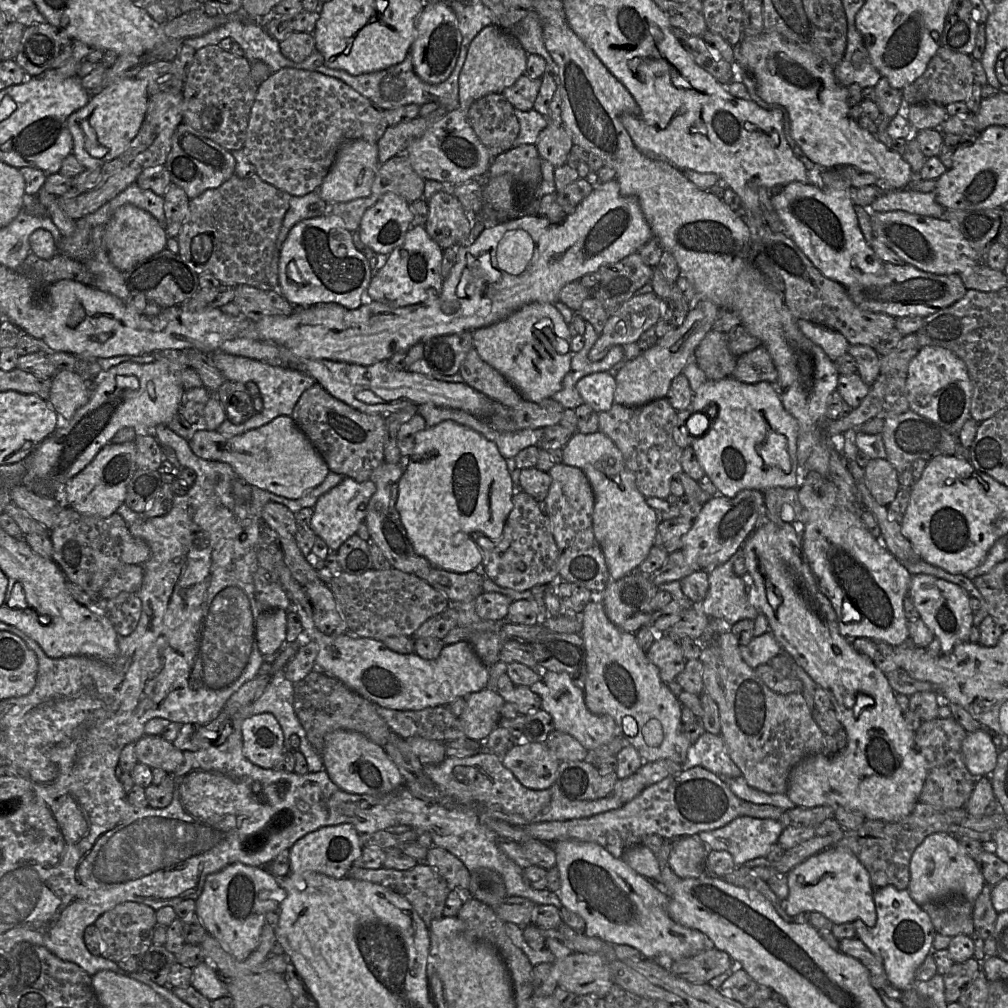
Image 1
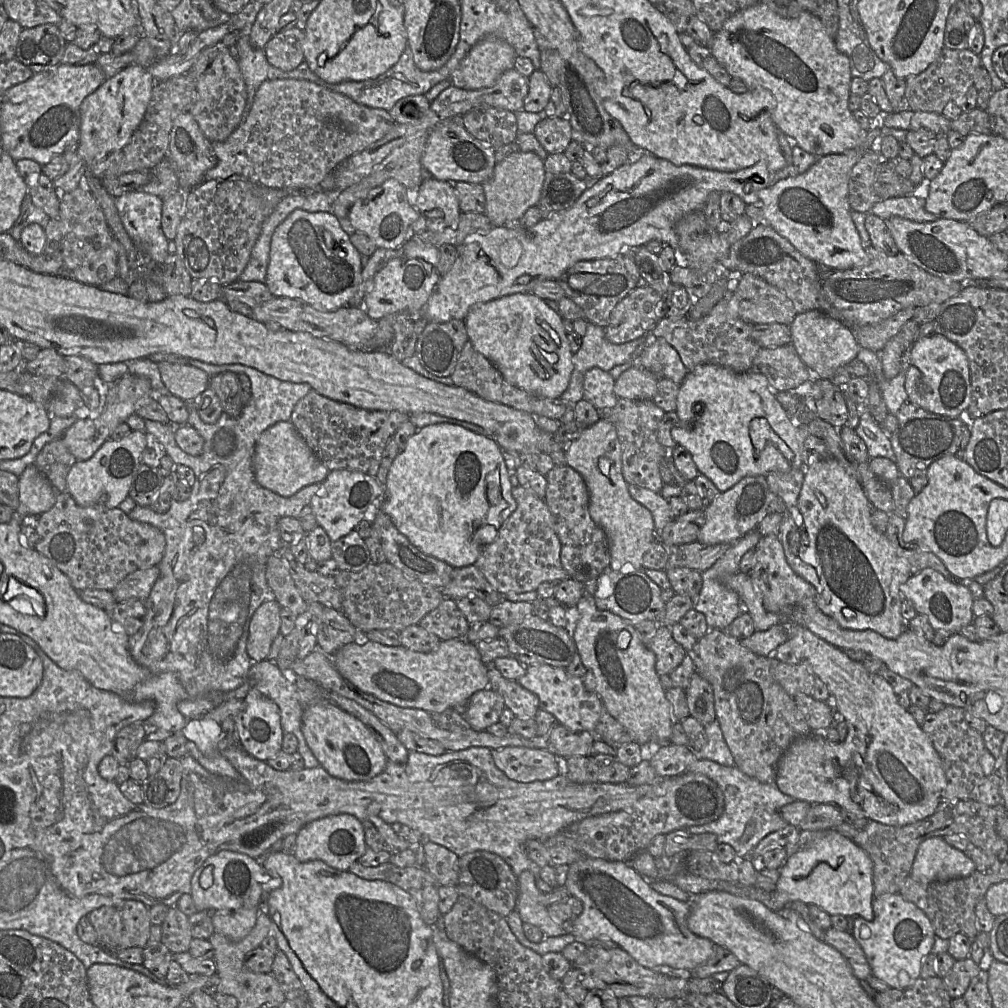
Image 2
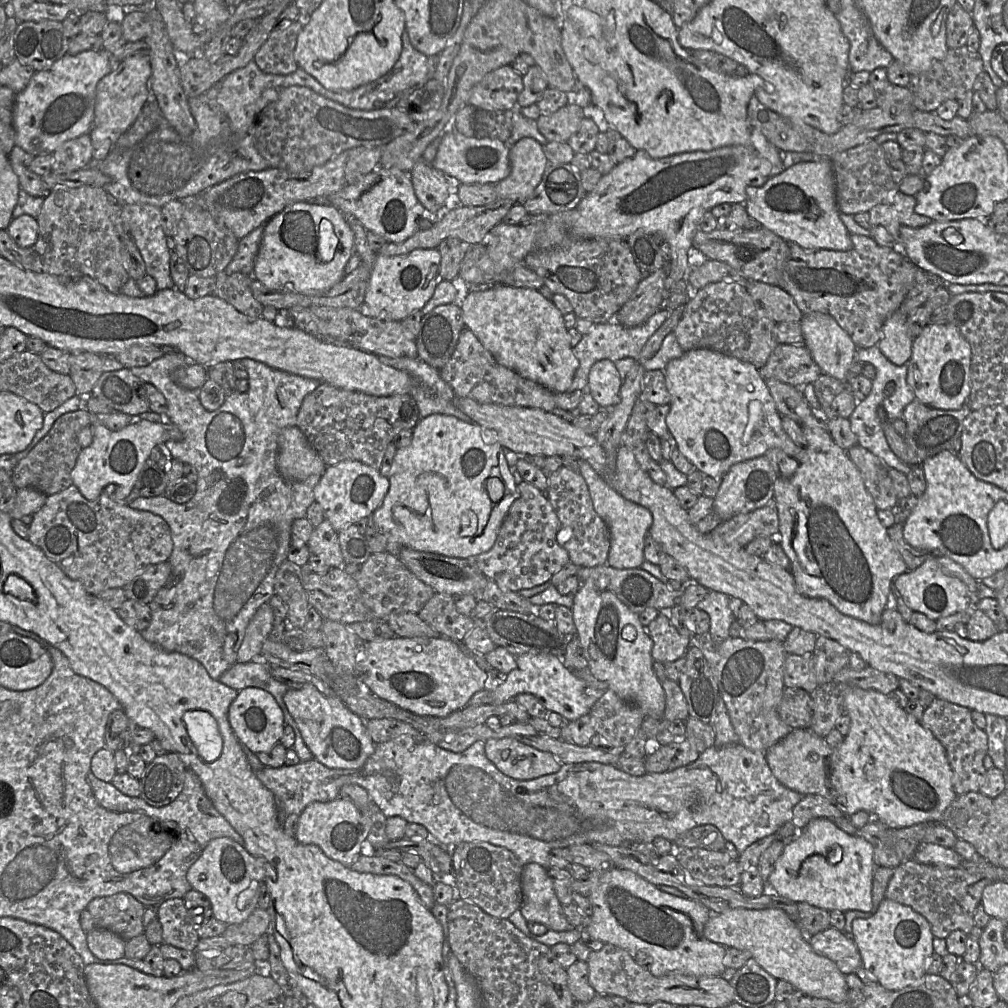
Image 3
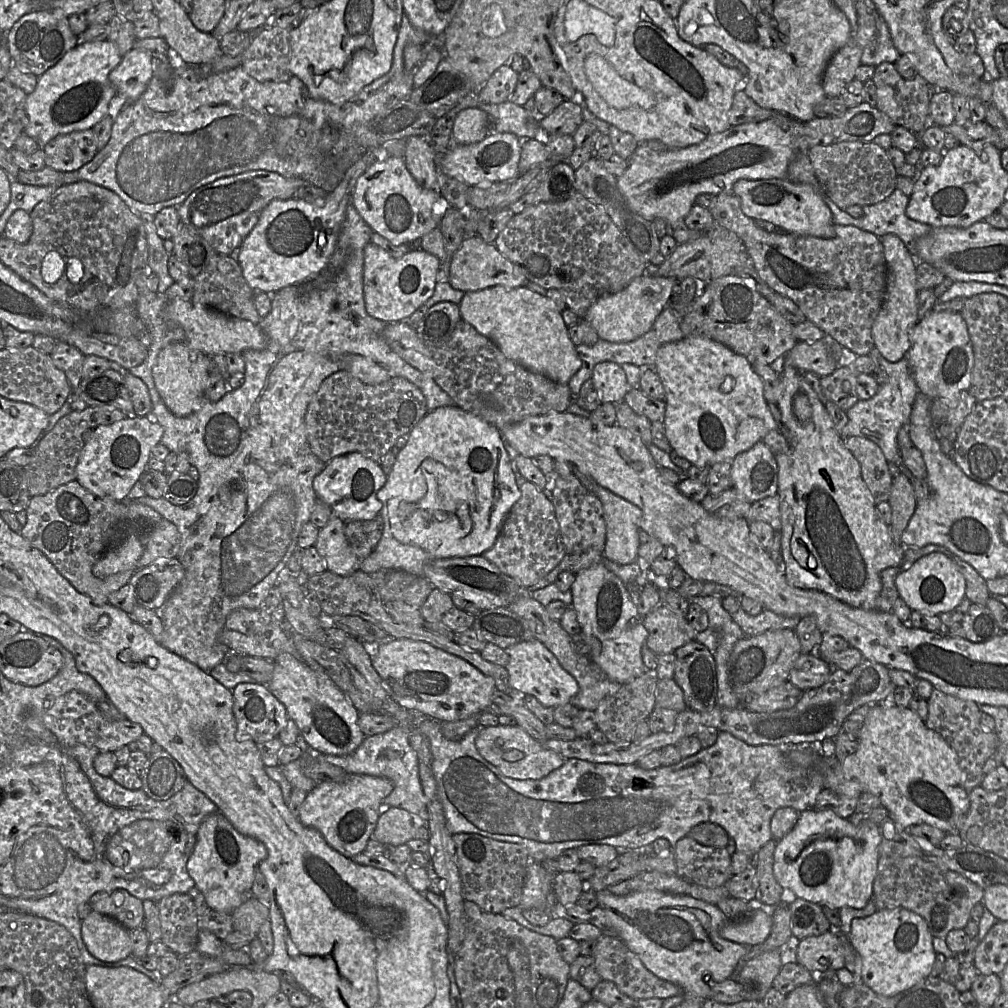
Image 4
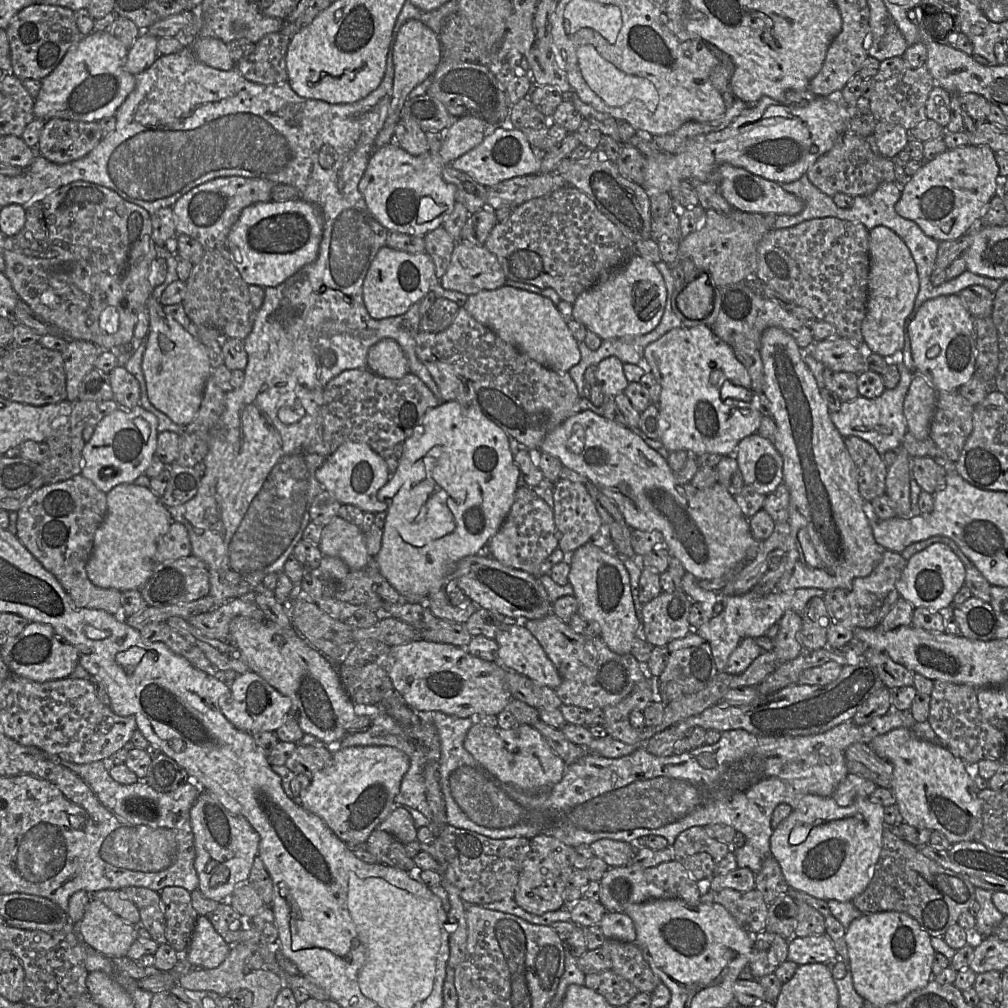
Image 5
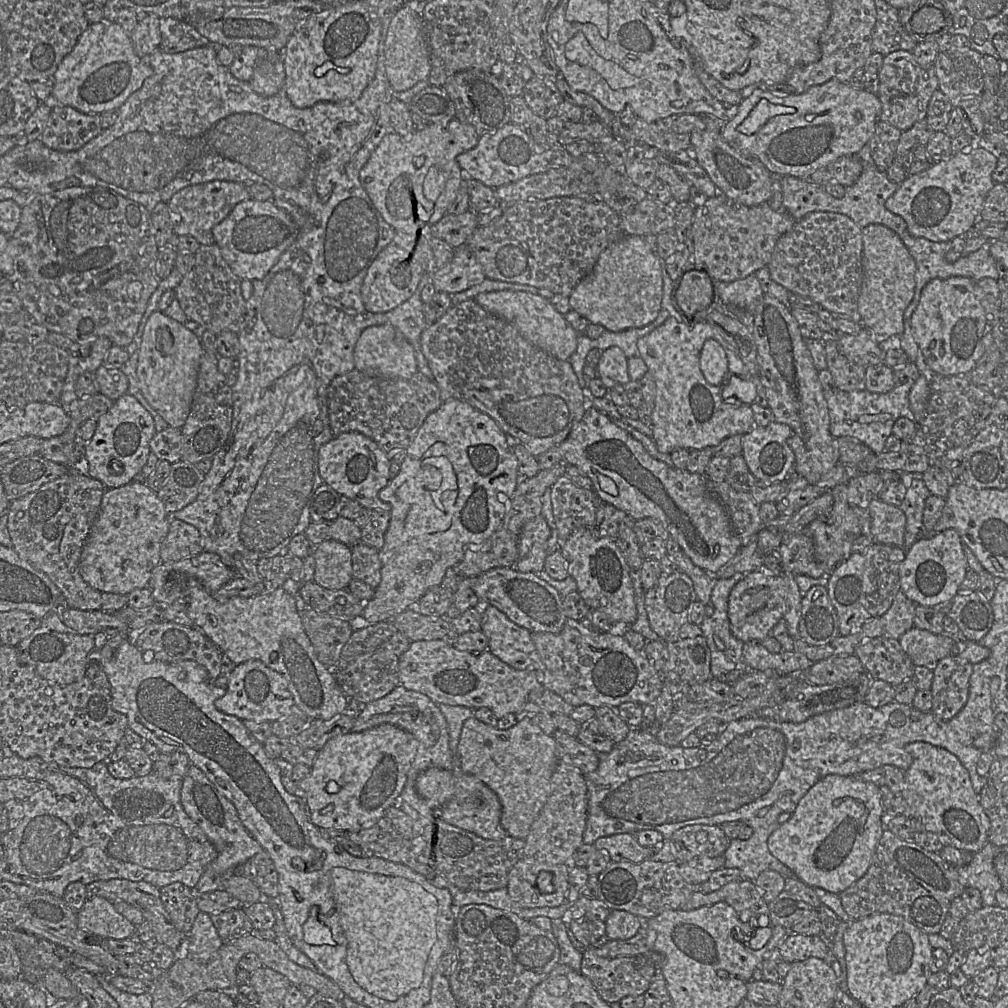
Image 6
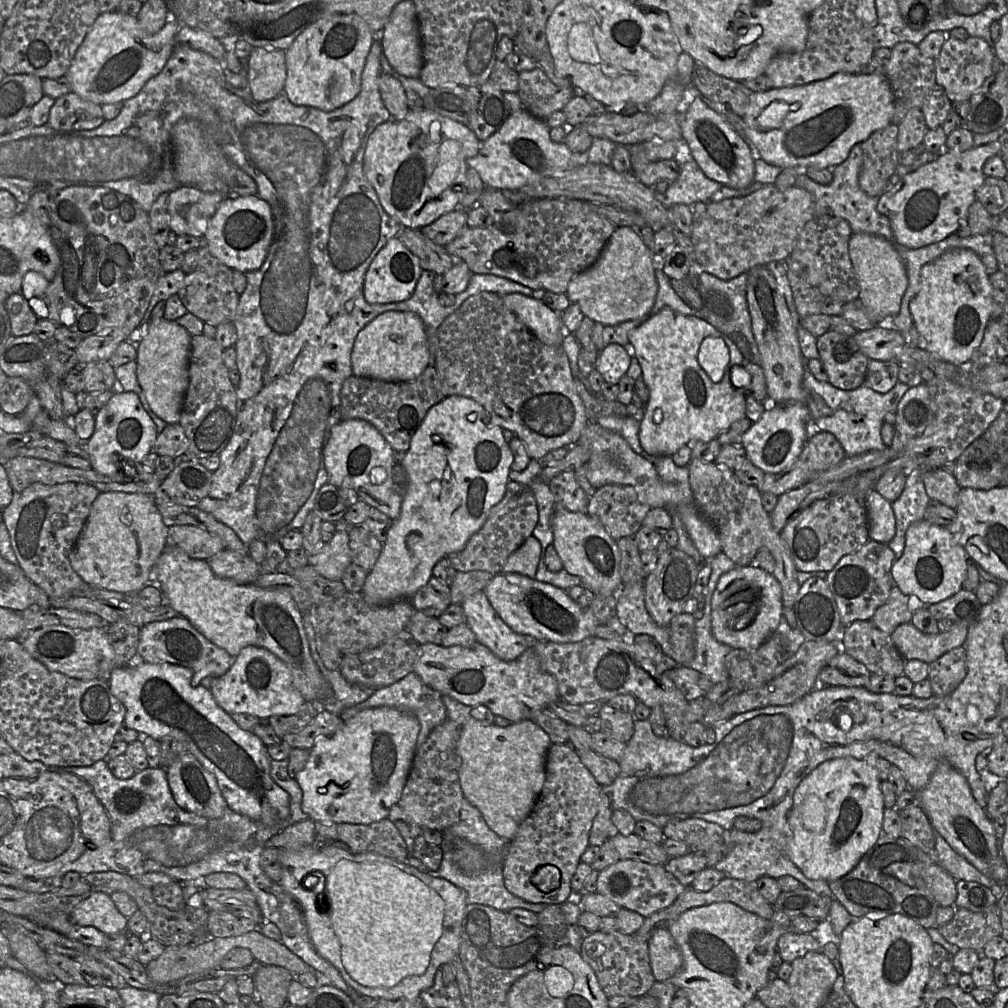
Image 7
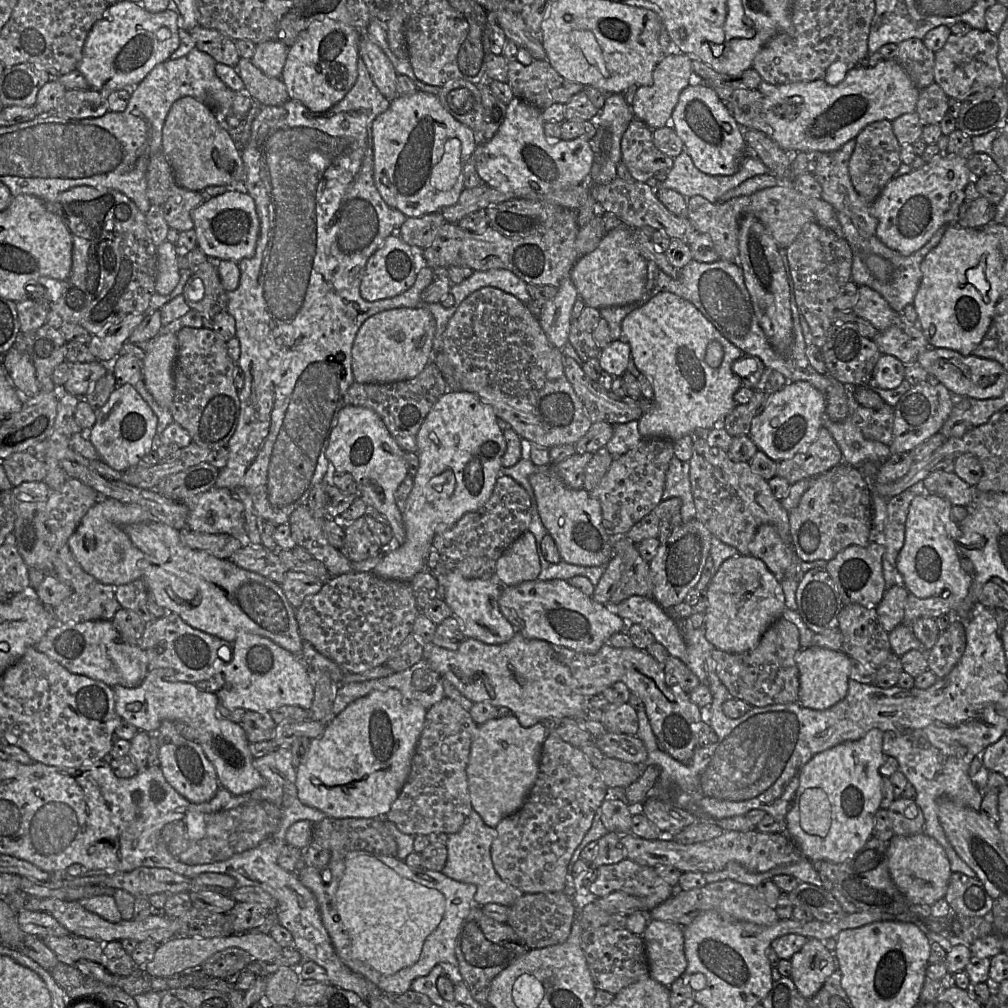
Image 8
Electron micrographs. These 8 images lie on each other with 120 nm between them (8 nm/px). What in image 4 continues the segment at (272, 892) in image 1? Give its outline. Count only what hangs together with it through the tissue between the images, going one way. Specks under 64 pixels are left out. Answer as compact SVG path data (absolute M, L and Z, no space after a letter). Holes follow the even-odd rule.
M216 812L202 821L187 862L187 870L195 881L195 886L202 891L210 909L232 913L253 897L255 871L266 858L267 849L261 841L242 835L222 813Z

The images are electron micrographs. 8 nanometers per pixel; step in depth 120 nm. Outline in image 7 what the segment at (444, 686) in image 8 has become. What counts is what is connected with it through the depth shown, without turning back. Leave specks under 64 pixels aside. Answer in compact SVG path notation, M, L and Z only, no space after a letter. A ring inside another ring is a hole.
M410 672L401 680L375 690L370 697L355 707L357 711L350 718L362 710L380 706L399 709L414 715L418 719L420 731L416 741L417 748L425 742L429 733L447 718L463 726L470 718L472 709L471 706L465 705L449 695L441 695L440 692L426 685L415 672Z

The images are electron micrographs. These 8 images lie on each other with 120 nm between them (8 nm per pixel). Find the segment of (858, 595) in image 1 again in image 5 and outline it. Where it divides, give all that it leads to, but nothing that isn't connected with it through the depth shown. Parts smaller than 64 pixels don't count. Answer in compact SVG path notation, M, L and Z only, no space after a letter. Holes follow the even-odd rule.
M768 327L760 340L764 368L763 392L771 403L776 425L774 445L783 459L783 482L790 492L790 534L787 541L786 570L775 591L818 588L824 591L850 589L856 578L866 577L883 558L885 549L874 538L872 515L859 491L857 470L842 436L830 419L830 411L817 382L802 358L802 348L780 327Z

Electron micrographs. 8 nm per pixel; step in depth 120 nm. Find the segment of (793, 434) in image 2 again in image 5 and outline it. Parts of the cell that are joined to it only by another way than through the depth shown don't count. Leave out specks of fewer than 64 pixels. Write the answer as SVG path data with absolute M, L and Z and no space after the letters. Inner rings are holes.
M698 325L694 327L683 326L671 329L656 341L648 344L644 350L644 359L646 359L647 362L649 363L651 372L653 373L653 375L655 376L655 378L657 379L661 386L660 399L657 405L659 410L660 441L664 444L664 446L670 452L675 450L687 450L688 452L690 452L690 455L694 456L698 456L697 454L703 453L716 453L721 454L723 456L730 456L736 458L736 447L738 443L743 438L757 432L763 415L759 410L759 401L757 393L755 393L752 388L751 377L747 369L736 357L732 347L728 343L720 339L707 325ZM726 380L730 380L735 385L742 386L749 390L752 390L754 392L753 399L749 402L733 399L722 400L720 390L723 383Z

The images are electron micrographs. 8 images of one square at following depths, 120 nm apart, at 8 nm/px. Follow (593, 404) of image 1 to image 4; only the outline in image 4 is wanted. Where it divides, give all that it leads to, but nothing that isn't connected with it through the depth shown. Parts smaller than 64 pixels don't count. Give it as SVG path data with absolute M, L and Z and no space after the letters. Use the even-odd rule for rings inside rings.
M611 361L596 364L591 379L602 403L625 400L625 395L633 387L627 382L622 366Z

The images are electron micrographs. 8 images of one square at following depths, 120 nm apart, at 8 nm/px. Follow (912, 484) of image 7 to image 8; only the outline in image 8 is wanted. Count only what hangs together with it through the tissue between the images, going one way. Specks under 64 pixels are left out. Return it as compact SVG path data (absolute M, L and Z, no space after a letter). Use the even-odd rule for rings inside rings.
M923 481L912 485L887 501L887 520L881 533L874 533L873 541L885 546L883 575L887 589L903 586L901 575L896 569L897 557L905 542L906 520L913 499L929 493Z

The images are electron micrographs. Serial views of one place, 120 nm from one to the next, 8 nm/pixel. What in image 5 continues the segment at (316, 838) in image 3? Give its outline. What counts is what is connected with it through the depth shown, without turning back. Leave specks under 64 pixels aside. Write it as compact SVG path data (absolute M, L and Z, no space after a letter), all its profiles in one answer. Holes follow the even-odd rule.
M351 746L332 751L330 763L317 772L309 786L299 795L299 804L307 811L319 816L331 831L351 849L364 849L365 841L371 832L395 807L402 804L394 802L400 790L403 776L410 766L408 756L392 746Z

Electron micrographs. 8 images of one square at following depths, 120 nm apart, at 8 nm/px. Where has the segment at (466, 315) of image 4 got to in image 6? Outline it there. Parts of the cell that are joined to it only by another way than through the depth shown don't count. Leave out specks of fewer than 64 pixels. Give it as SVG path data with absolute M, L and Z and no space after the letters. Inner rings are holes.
M506 290L491 292L477 298L489 312L512 325L531 344L549 356L566 362L576 354L580 335L575 331L566 315L562 314L550 300L528 291Z

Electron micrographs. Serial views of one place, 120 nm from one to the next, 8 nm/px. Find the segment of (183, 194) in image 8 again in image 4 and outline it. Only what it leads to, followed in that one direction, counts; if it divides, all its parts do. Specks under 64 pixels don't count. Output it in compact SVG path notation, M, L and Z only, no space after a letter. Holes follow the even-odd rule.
M265 170L222 177L194 190L177 207L180 222L204 238L218 254L229 255L241 246L270 202L293 198L295 191L304 183L307 182Z

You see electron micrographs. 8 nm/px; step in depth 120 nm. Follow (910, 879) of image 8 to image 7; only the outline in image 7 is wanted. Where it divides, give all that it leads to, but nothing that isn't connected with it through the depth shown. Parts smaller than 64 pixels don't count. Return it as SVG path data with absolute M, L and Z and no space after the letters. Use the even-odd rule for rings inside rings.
M935 862L926 867L922 871L922 880L940 906L954 906L956 880L942 866Z

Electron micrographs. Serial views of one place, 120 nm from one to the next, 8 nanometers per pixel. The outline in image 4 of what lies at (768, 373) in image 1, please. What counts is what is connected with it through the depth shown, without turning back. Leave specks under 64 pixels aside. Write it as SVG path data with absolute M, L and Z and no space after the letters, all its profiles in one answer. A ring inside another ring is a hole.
M826 335L816 342L797 342L785 353L784 364L801 372L813 372L819 377L831 374L838 368L838 363L830 353L828 340L833 338Z

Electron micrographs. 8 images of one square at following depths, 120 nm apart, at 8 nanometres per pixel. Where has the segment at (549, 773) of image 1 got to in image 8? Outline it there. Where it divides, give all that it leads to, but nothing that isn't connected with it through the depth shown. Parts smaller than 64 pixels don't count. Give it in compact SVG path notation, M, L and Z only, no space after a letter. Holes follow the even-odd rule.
M514 715L477 725L466 773L472 809L481 816L486 825L495 828L502 819L522 807L537 778L542 746L548 735L548 730L542 722L531 727L522 727Z

